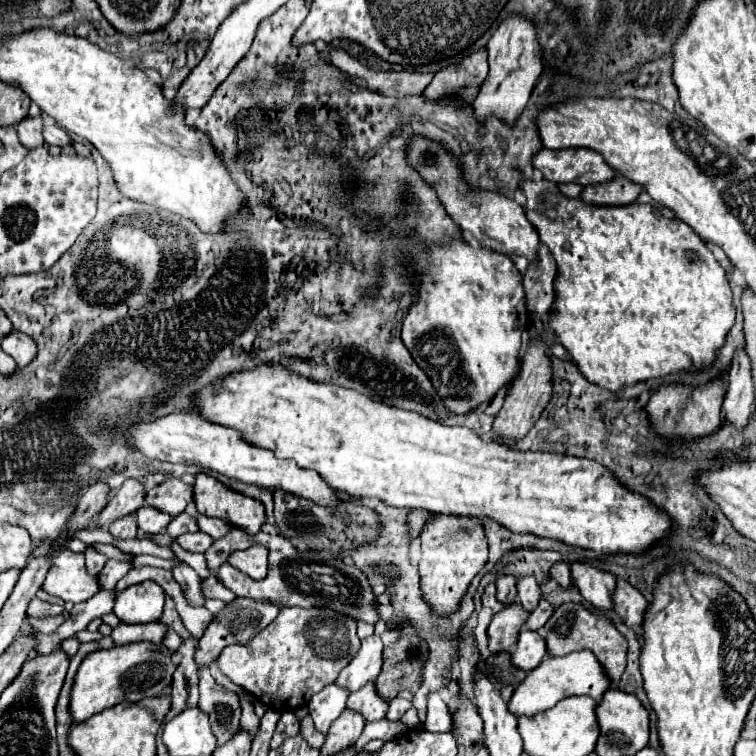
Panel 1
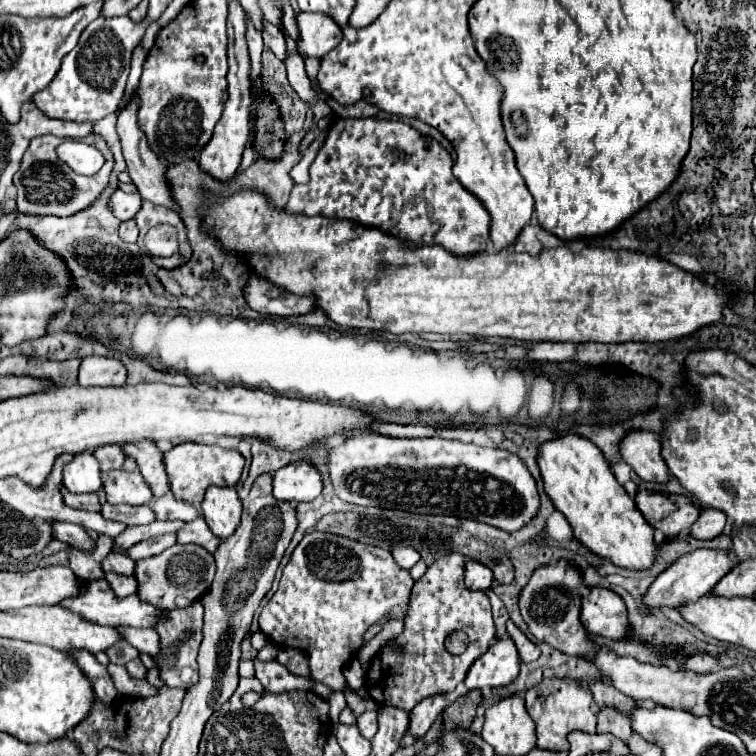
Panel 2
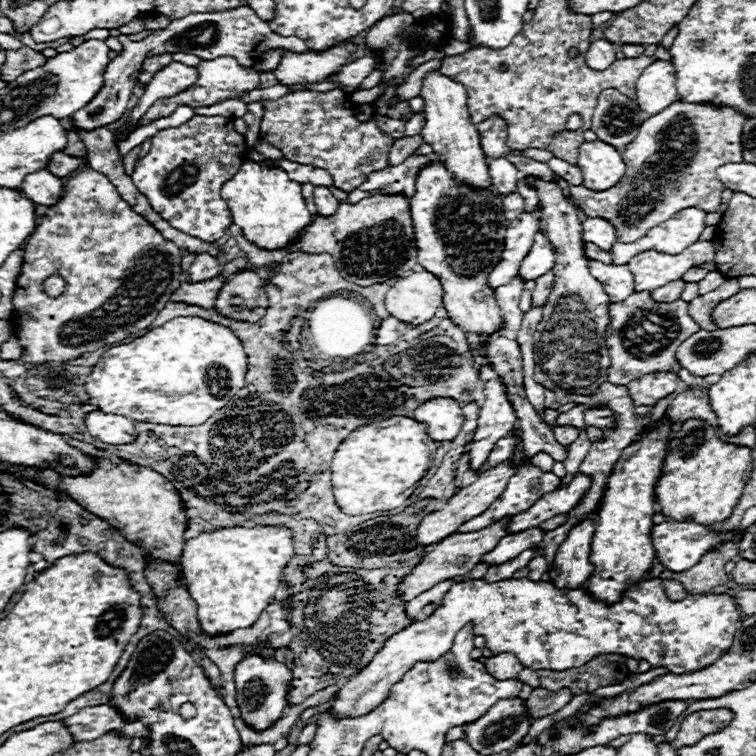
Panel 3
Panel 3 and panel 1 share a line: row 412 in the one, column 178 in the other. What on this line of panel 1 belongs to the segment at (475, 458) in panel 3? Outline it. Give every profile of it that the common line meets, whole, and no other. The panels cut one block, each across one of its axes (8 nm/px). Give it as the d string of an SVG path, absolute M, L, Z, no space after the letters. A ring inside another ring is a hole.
M170 478L146 494L146 502L170 516L178 516L186 510L186 506L192 502L194 490L190 484L184 484L182 480Z

